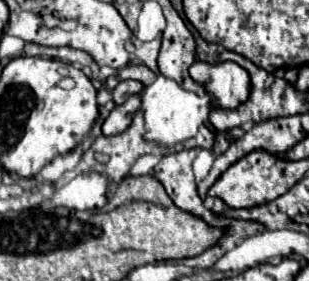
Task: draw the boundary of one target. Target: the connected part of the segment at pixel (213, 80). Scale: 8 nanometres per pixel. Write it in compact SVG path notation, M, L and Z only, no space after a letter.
M195 61L189 69L191 77L205 85L211 103L225 109L235 109L249 97L249 73L237 63L225 61L219 65L209 65L203 61Z

